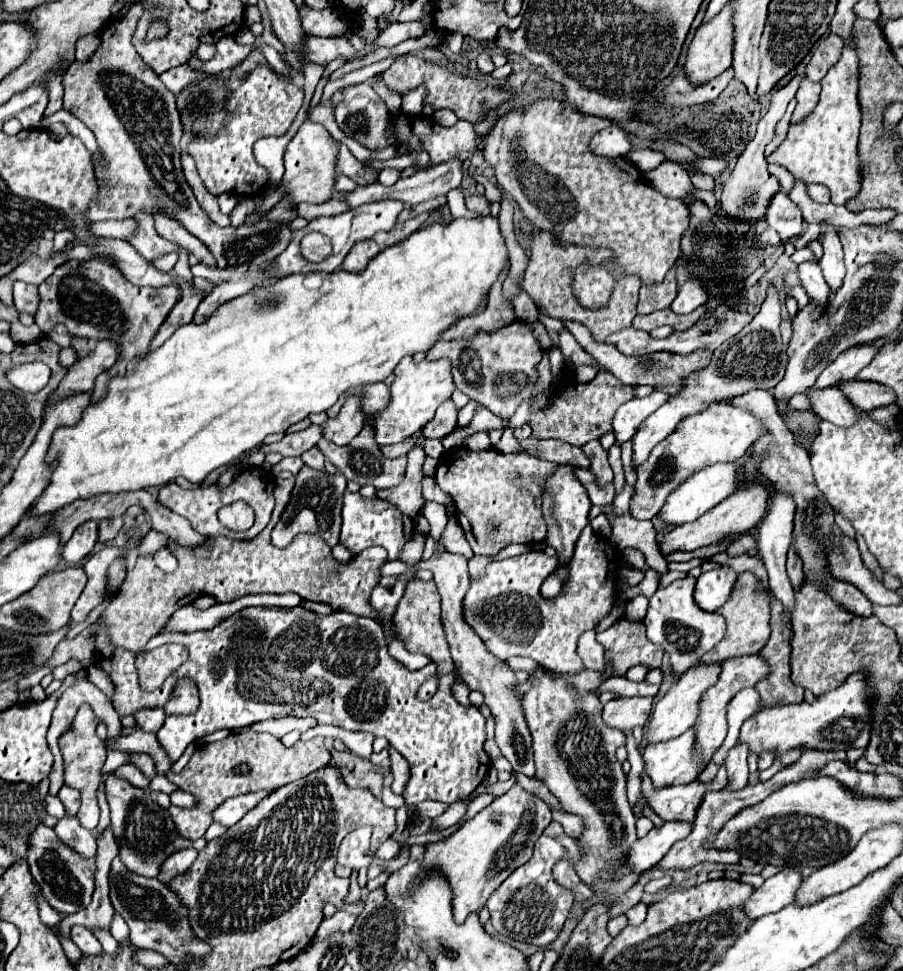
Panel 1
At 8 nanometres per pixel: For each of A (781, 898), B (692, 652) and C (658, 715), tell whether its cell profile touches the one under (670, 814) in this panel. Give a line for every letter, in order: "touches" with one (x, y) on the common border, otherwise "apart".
A: apart
B: apart
C: apart

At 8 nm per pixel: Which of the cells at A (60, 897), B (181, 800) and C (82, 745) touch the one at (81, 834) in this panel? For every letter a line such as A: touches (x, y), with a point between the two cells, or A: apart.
A: touches (70, 847)
B: apart
C: touches (82, 824)

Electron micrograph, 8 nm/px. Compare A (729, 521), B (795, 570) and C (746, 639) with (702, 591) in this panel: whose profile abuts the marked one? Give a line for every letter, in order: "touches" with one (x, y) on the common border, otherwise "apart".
A: apart
B: apart
C: touches (728, 596)

